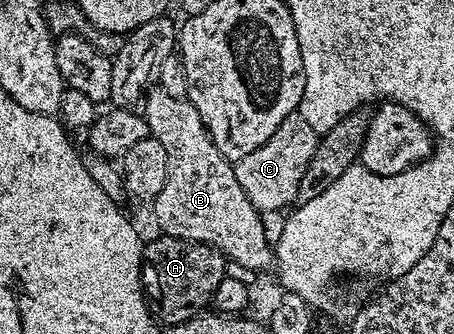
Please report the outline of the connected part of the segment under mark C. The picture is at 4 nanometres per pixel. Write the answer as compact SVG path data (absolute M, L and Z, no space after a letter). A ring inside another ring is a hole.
M297 111L286 115L286 119L278 123L278 131L274 131L274 135L270 135L262 147L254 147L250 155L242 155L242 159L235 161L232 167L234 175L242 191L246 191L246 199L250 199L261 214L269 215L275 209L287 210L296 201L302 175L306 175L310 159L314 159L317 140L318 135L314 127L310 127L308 118Z

